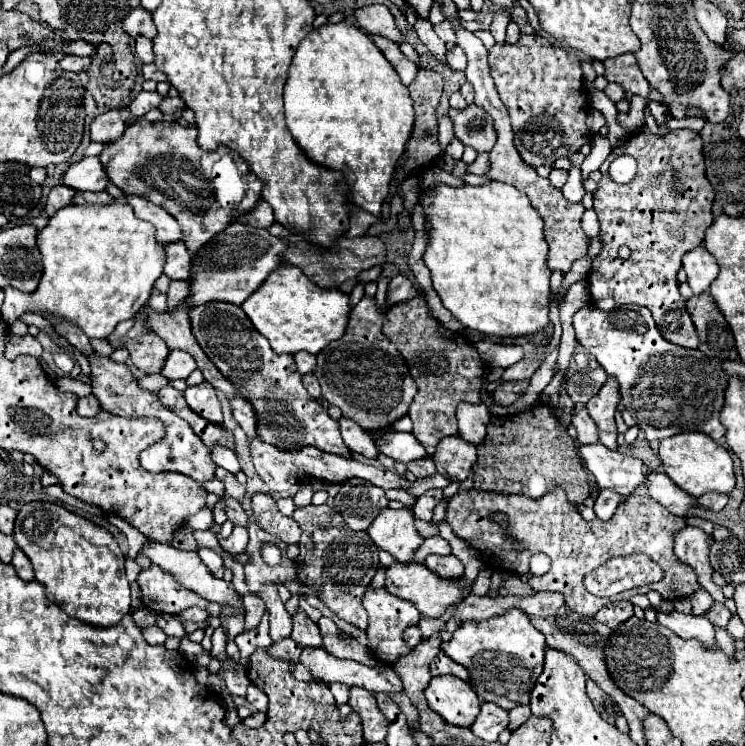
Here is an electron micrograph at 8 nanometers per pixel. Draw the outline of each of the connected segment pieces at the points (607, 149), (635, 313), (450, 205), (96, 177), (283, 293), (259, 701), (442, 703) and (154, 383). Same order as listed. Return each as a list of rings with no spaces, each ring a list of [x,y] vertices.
[[[595,133],[591,137],[591,153],[585,157],[583,165],[581,165],[581,171],[583,171],[583,181],[587,179],[587,175],[591,171],[597,171],[599,165],[607,159],[607,155],[611,153],[611,143],[607,137],[603,137],[601,133]]]
[[[585,305],[573,315],[573,327],[577,341],[591,355],[595,355],[597,363],[607,371],[609,377],[617,379],[621,401],[635,419],[637,427],[645,433],[647,441],[661,441],[685,431],[703,431],[715,441],[725,435],[725,427],[719,421],[719,413],[725,401],[725,387],[729,385],[729,375],[721,367],[721,361],[715,357],[707,357],[699,349],[685,349],[665,341],[647,307],[623,305],[611,313],[603,313],[595,307]]]
[[[493,181],[481,187],[435,185],[431,195],[421,195],[419,201],[425,205],[429,231],[429,245],[423,261],[431,271],[433,289],[441,297],[445,309],[449,309],[467,329],[475,329],[497,339],[525,337],[537,331],[545,331],[549,327],[551,273],[547,267],[543,219],[531,207],[529,199],[513,185]]]
[[[85,157],[67,169],[63,185],[69,185],[77,191],[105,191],[109,185],[109,175],[105,167],[101,167],[99,157]]]
[[[281,265],[241,305],[255,329],[265,335],[275,353],[319,353],[331,341],[341,339],[349,323],[349,295],[341,289],[321,289],[299,267]]]
[[[249,685],[249,689],[247,689],[247,701],[249,701],[249,703],[253,705],[253,709],[257,709],[257,711],[265,713],[268,710],[269,699],[267,699],[267,695],[265,695],[259,687]]]
[[[453,675],[433,677],[425,689],[425,697],[429,707],[451,725],[471,727],[481,709],[473,687]]]
[[[153,374],[140,378],[139,383],[141,383],[141,387],[145,387],[145,389],[149,389],[149,391],[159,391],[161,387],[170,385],[170,380],[161,374]]]

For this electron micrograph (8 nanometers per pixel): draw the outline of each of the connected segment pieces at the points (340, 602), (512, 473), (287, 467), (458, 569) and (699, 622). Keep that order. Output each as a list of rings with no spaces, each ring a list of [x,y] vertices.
[[[309,503],[305,507],[297,507],[293,519],[303,531],[299,541],[301,553],[297,557],[299,579],[313,581],[319,589],[319,597],[331,607],[331,611],[335,611],[341,619],[365,629],[367,615],[361,607],[361,597],[379,567],[379,549],[365,531],[349,529],[341,515],[327,509],[327,505],[317,507]]]
[[[537,405],[499,425],[489,423],[485,443],[477,445],[473,485],[483,491],[519,493],[531,499],[539,499],[547,491],[563,487],[573,505],[581,505],[589,497],[587,471],[575,451],[575,441],[567,431],[557,429],[557,415],[549,405]]]
[[[253,439],[249,443],[251,447],[251,459],[253,459],[253,465],[255,465],[255,471],[257,475],[267,483],[267,487],[275,493],[281,493],[281,491],[287,491],[291,487],[297,487],[301,485],[305,479],[309,477],[319,477],[319,479],[327,479],[331,483],[335,481],[347,481],[351,477],[361,477],[365,481],[371,481],[373,485],[379,485],[383,489],[411,489],[417,497],[423,495],[425,491],[433,489],[433,487],[447,487],[451,481],[439,473],[435,473],[433,477],[427,477],[427,479],[421,479],[421,481],[415,481],[415,483],[409,483],[405,477],[397,475],[395,471],[387,471],[385,467],[377,467],[373,463],[365,463],[365,461],[357,461],[357,459],[345,459],[341,455],[333,455],[333,453],[323,453],[319,451],[317,447],[301,447],[301,449],[279,449],[271,443],[265,443],[261,439]]]
[[[427,555],[425,565],[439,577],[461,577],[463,565],[455,555]]]
[[[657,613],[657,621],[675,631],[681,639],[697,639],[699,643],[705,645],[705,649],[715,647],[717,639],[715,639],[715,627],[713,623],[703,617],[703,615],[683,615],[683,613]]]

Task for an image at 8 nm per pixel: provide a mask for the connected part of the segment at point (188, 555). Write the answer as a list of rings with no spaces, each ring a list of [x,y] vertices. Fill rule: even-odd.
[[[149,539],[147,545],[143,545],[141,553],[143,553],[145,557],[149,557],[151,563],[155,563],[155,565],[159,565],[163,571],[171,573],[181,585],[185,585],[187,589],[195,591],[195,593],[201,595],[203,599],[207,599],[207,601],[211,601],[211,603],[217,603],[217,605],[221,605],[221,607],[233,607],[235,611],[243,609],[241,595],[233,589],[233,585],[231,585],[229,581],[225,581],[225,579],[215,577],[215,575],[207,569],[207,565],[199,559],[199,555],[197,555],[195,551],[175,549],[175,547],[171,547],[171,545],[163,545],[163,543],[157,543],[157,541]]]

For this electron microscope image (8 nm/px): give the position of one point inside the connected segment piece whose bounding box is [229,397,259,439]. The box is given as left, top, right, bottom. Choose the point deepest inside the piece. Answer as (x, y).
(242, 411)

